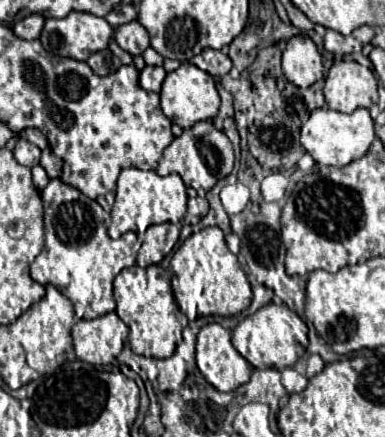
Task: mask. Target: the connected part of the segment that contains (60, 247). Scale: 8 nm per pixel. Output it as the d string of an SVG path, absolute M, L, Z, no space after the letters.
M50 179L42 191L42 203L46 243L30 265L30 277L40 285L50 283L64 293L72 301L78 319L96 319L114 311L116 301L112 297L112 281L124 267L136 263L136 253L140 249L136 235L126 233L118 241L110 239L102 207L60 179Z

